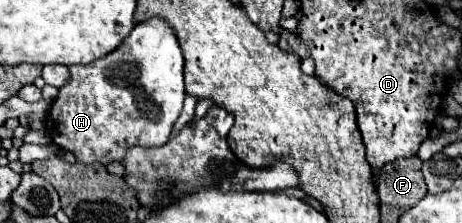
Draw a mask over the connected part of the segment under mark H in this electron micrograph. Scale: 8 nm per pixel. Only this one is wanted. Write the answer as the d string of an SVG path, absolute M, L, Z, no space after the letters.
M161 16L157 18L151 18L151 20L145 20L145 22L139 22L133 32L123 40L123 44L119 48L115 48L113 52L109 52L107 56L91 62L91 64L77 64L77 66L69 66L69 72L71 72L71 82L67 82L63 88L59 88L59 96L55 98L55 102L51 104L51 110L45 118L45 128L47 128L47 134L49 138L61 146L63 150L71 150L75 154L77 160L81 162L87 162L87 164L93 164L93 162L101 162L101 164L107 164L111 160L121 160L125 156L125 148L127 146L145 146L145 148L153 148L153 146L163 146L167 140L169 140L169 134L173 130L173 124L183 108L183 98L185 98L185 80L183 80L183 54L181 54L181 46L179 46L179 40L175 36L175 30L171 28L171 24L167 20L163 20Z

